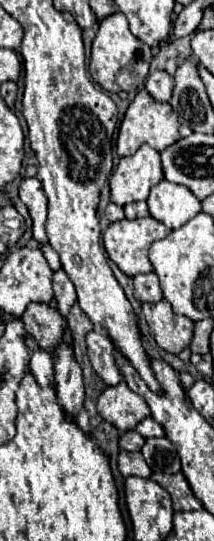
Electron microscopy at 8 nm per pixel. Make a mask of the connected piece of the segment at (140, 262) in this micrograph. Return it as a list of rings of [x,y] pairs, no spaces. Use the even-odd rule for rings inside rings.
[[[154,217],[144,219],[122,219],[112,223],[102,239],[108,257],[130,277],[138,273],[152,273],[152,263],[148,261],[148,249],[154,241],[164,239],[170,233],[166,225]]]

